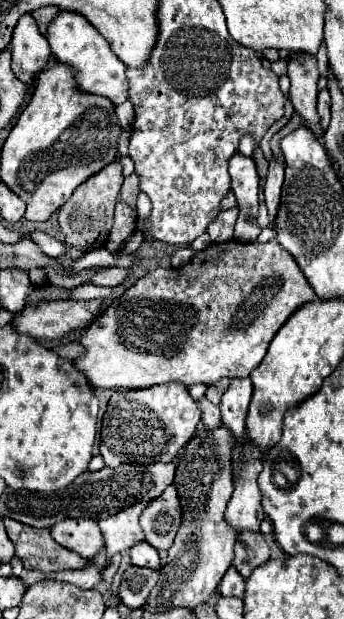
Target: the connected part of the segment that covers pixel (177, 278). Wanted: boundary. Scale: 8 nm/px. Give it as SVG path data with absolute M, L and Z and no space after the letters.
M270 240L266 244L260 242L222 242L222 244L210 244L204 250L196 252L194 258L182 266L182 268L156 268L152 272L148 272L144 278L136 280L120 298L114 300L112 306L108 306L100 318L96 318L92 324L88 324L88 328L84 328L82 336L80 336L80 344L86 348L76 360L74 366L76 370L80 370L92 388L102 388L102 390L142 390L142 388L150 388L156 384L166 384L166 382L182 382L184 386L190 384L216 384L220 378L248 378L250 372L264 360L266 356L266 348L270 344L270 340L274 338L274 334L282 328L282 324L288 320L288 316L302 304L314 300L316 294L310 288L308 280L304 278L302 270L298 268L296 260L292 258L292 254L288 254L288 250L284 250L276 240Z

